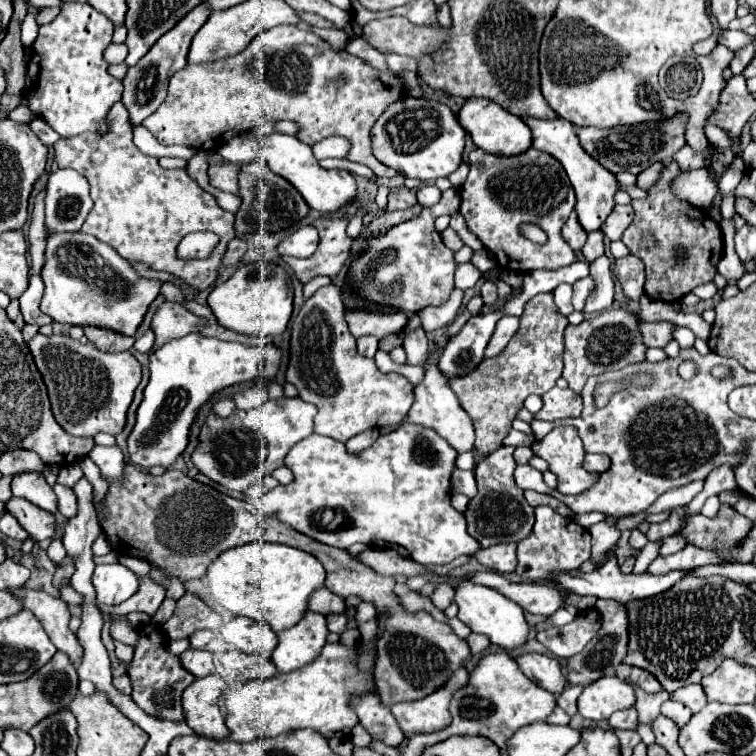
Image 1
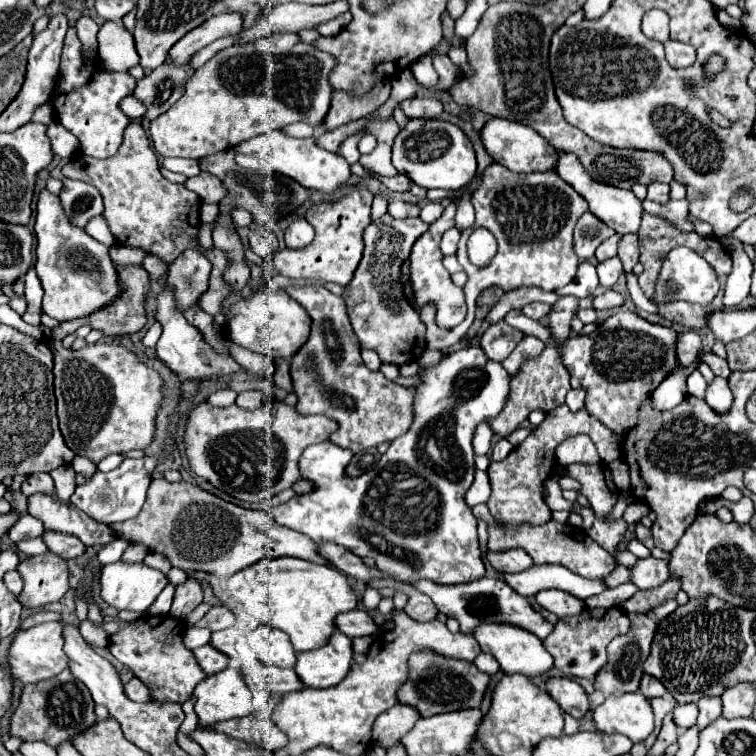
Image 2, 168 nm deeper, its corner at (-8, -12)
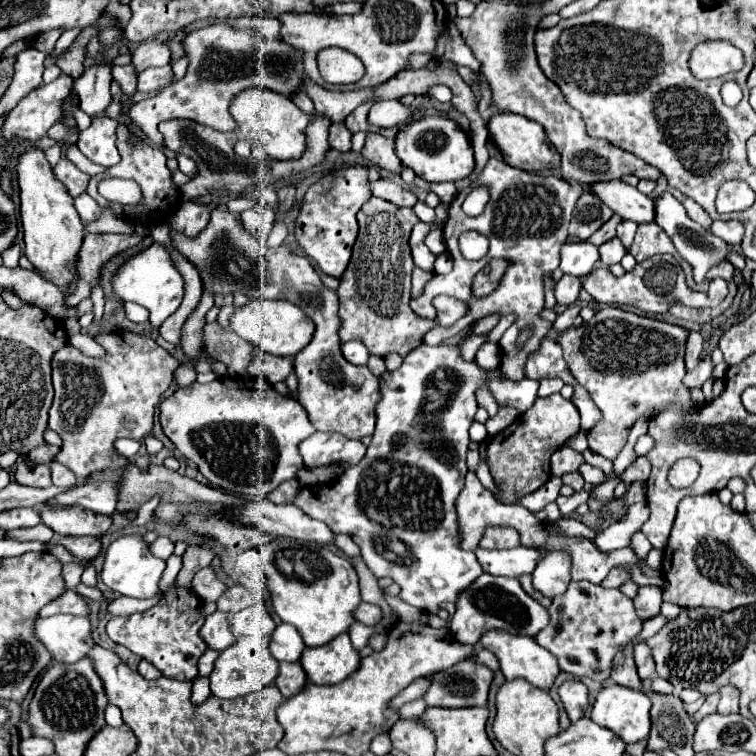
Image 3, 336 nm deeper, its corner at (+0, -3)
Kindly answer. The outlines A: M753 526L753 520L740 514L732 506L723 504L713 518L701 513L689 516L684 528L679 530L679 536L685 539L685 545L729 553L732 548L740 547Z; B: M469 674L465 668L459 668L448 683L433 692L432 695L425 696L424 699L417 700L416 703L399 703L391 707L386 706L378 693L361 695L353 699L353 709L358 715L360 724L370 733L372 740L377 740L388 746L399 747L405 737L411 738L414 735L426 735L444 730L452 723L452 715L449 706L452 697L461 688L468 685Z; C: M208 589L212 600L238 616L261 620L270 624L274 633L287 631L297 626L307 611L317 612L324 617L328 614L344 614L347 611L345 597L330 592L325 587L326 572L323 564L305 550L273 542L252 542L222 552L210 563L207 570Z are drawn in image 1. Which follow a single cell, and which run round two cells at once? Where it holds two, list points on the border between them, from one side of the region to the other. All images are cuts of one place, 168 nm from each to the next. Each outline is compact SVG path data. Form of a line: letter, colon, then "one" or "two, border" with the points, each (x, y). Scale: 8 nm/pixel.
A: one
B: two, border (391, 707), (390, 711), (395, 717), (404, 737)
C: two, border (324, 587), (319, 588), (308, 599), (309, 610)

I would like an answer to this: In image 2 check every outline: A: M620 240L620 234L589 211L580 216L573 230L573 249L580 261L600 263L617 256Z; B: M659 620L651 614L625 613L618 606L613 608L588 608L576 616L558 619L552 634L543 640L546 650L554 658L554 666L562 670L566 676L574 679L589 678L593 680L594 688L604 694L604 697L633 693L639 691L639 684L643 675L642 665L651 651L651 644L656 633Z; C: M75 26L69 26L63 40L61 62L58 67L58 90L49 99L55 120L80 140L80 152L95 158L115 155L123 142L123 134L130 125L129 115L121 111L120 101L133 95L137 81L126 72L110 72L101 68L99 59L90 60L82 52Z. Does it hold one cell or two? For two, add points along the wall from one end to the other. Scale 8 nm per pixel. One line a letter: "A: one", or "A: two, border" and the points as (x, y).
A: two, border (614, 234), (608, 236), (595, 249), (594, 261)
B: two, border (627, 613), (629, 629), (617, 635), (606, 646), (606, 659), (593, 679)
C: one

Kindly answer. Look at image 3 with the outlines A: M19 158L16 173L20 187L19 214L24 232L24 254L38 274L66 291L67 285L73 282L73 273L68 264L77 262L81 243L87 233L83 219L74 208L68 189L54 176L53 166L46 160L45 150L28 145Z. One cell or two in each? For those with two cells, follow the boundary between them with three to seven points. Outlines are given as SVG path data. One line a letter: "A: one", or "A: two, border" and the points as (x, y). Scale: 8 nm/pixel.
A: one

